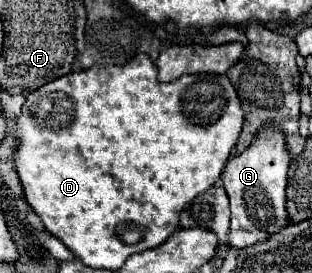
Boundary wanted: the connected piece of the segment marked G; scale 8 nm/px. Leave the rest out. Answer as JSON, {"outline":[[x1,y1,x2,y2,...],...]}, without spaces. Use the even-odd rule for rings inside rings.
{"outline":[[265,125,255,141,239,155,229,157,223,169,223,185,231,201,231,247,249,247,259,243,283,227,287,227,287,171,289,171,289,155,285,151,285,137,279,127]]}

